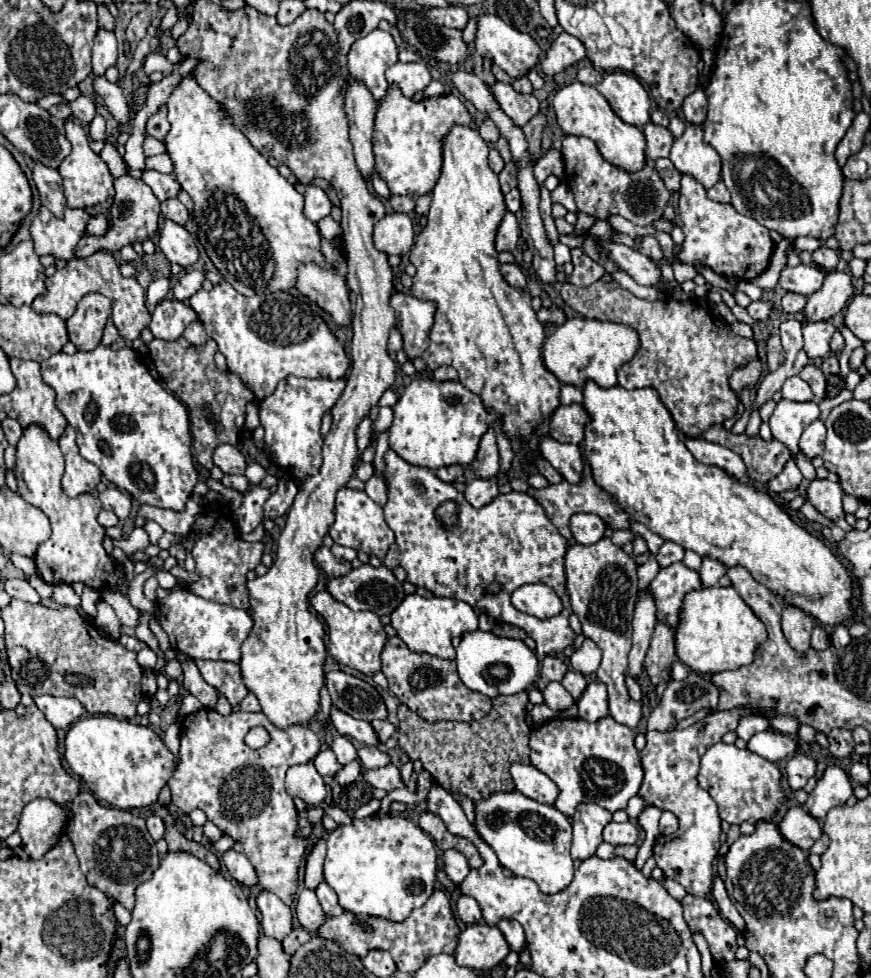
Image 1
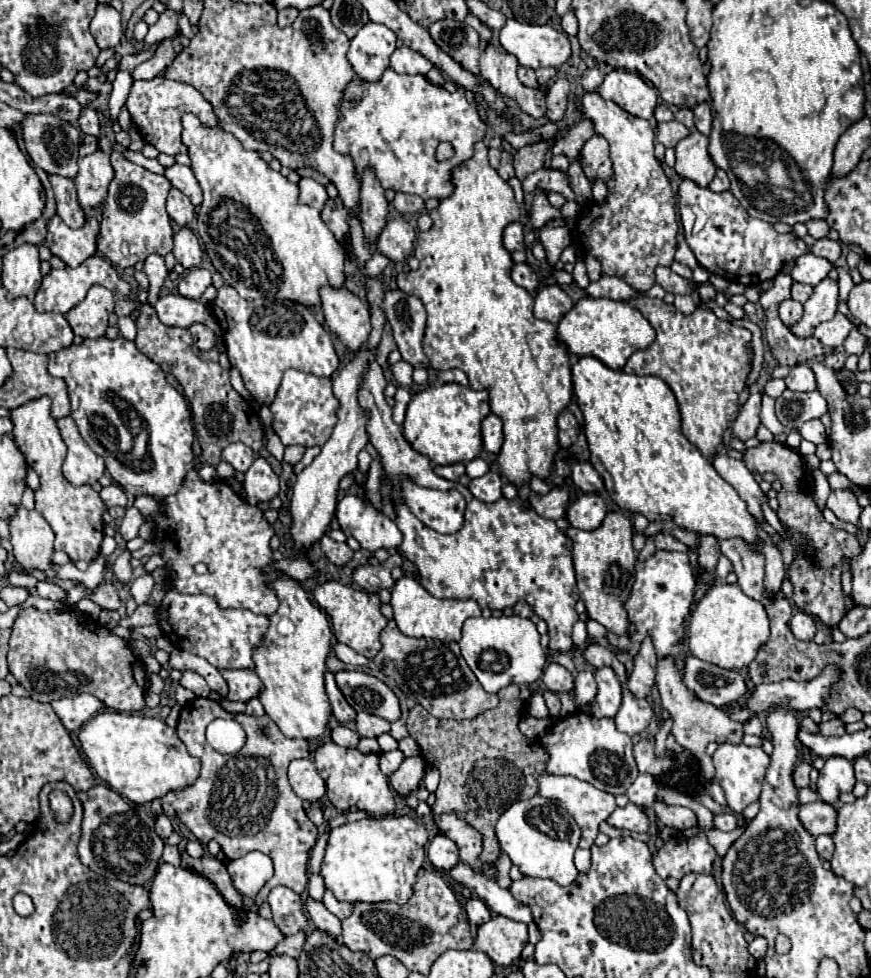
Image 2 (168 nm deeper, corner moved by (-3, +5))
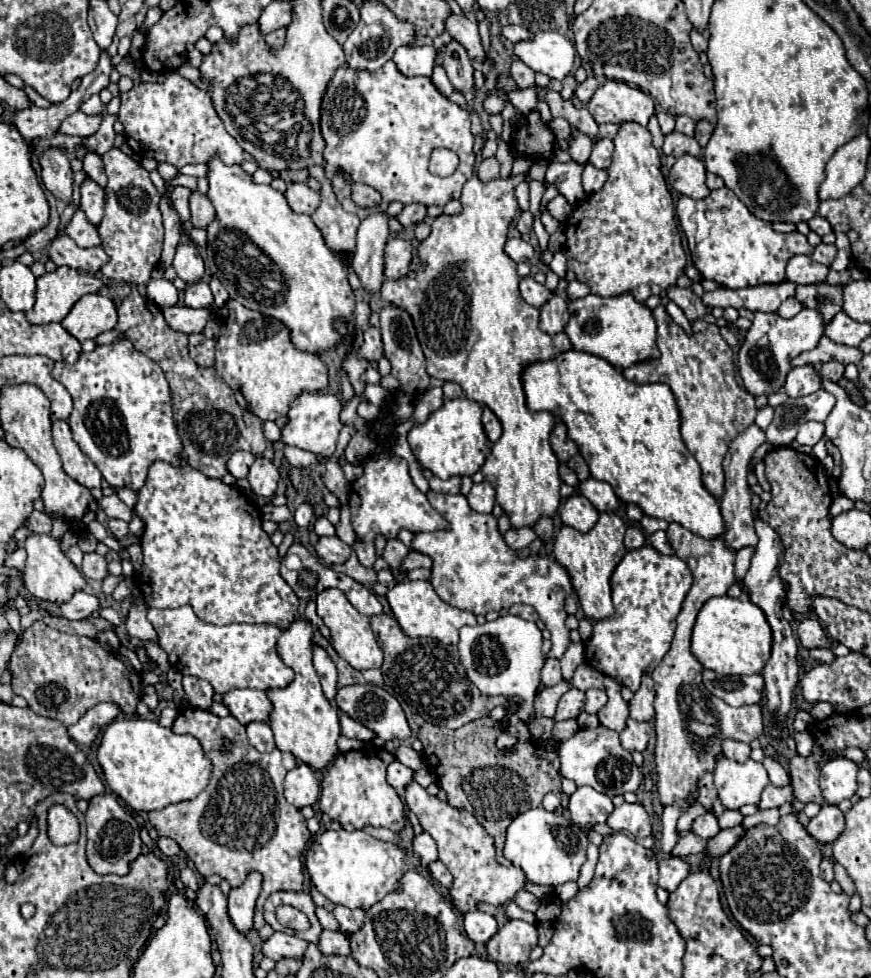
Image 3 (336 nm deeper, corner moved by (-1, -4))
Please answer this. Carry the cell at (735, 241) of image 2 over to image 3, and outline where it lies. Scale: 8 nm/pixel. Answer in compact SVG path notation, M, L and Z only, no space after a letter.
M727 187L711 191L711 195L701 201L683 195L675 209L679 223L687 235L691 259L697 271L703 275L703 279L721 283L729 289L781 283L785 281L785 265L793 255L813 253L813 247L809 245L805 235L801 235L799 231L773 231L771 223L753 217L747 205L741 203L737 195Z

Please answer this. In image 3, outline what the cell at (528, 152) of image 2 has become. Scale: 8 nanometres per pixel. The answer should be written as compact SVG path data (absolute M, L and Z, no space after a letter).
M523 181L515 187L515 199L517 199L521 211L529 209L529 185L527 185L527 181Z

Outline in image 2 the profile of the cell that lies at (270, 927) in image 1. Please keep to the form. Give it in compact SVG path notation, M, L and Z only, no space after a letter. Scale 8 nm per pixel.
M275 886L269 894L269 906L273 912L273 922L285 936L307 930L309 922L307 914L303 912L301 896L295 894L291 888Z

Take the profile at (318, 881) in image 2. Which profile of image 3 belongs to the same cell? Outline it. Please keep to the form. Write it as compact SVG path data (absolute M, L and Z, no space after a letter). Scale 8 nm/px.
M319 907L319 909L317 909L317 917L319 917L319 921L321 921L321 925L323 925L325 929L333 929L333 931L339 931L337 919L335 919L335 917L333 917L333 913L329 913L325 907Z

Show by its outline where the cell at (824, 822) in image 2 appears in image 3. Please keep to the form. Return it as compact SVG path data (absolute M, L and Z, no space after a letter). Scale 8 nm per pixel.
M825 803L819 815L813 817L805 829L819 843L833 843L845 829L845 817L837 805Z

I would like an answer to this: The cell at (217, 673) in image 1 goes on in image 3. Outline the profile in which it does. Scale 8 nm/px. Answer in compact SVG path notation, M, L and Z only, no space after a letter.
M233 689L223 695L223 703L241 725L249 725L253 721L267 723L269 713L273 711L267 693L259 689Z

